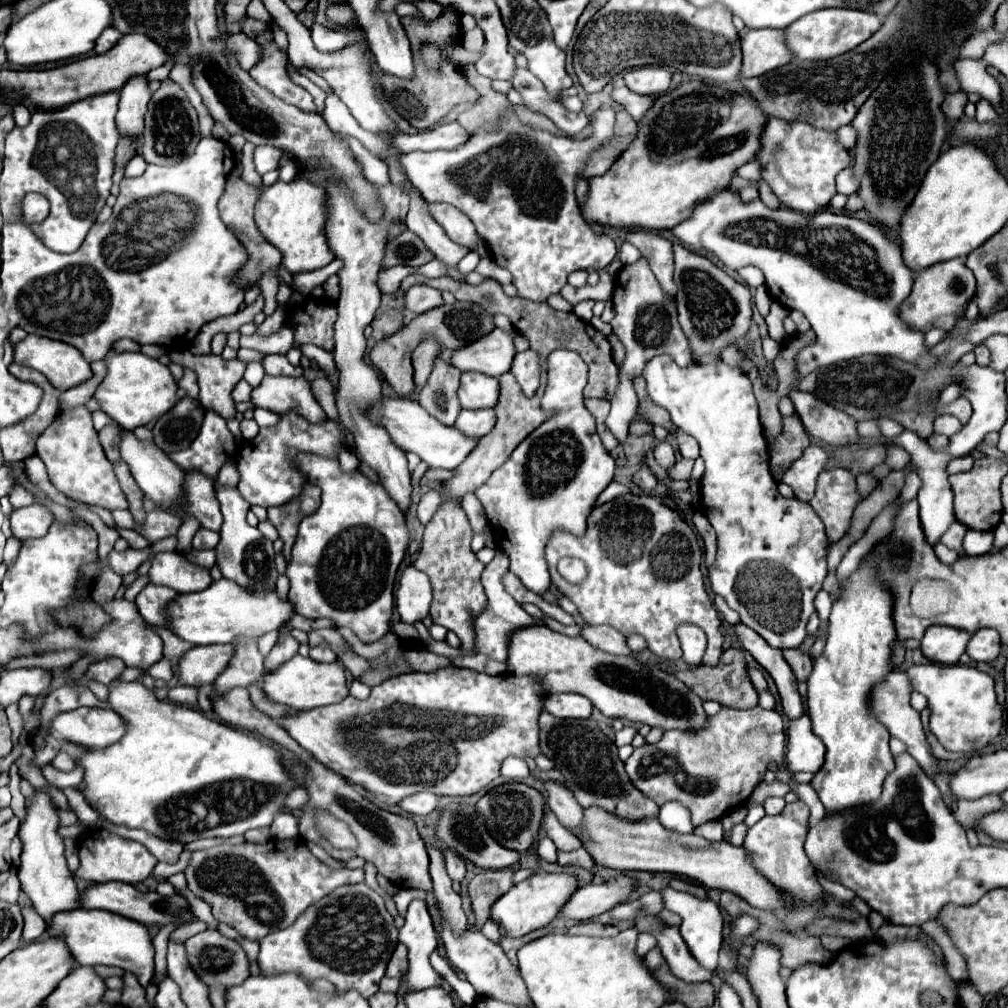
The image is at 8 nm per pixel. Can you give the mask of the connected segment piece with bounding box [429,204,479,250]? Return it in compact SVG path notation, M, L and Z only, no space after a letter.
M429 204L429 210L433 218L445 228L447 236L457 242L467 246L469 250L477 250L479 246L479 234L475 232L473 222L461 214L457 208L447 206L447 204Z

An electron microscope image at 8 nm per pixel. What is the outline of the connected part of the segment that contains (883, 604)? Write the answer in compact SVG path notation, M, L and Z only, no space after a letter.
M861 560L833 602L825 650L813 660L813 672L807 680L807 712L813 722L813 732L827 748L825 764L811 784L829 812L879 798L885 776L895 768L889 752L891 734L867 710L875 682L883 682L893 670L891 644L895 640L891 590L883 590L879 578L875 578L875 566Z

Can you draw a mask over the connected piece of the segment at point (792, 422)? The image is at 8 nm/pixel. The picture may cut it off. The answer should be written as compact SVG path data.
M793 414L793 418L783 418L781 434L769 440L771 466L791 466L809 444L811 440L799 422L799 416Z

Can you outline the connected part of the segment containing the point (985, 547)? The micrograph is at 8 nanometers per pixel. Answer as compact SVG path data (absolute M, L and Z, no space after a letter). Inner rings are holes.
M967 530L965 540L963 540L965 552L971 556L983 556L993 550L993 530L987 532L977 532L977 530Z

